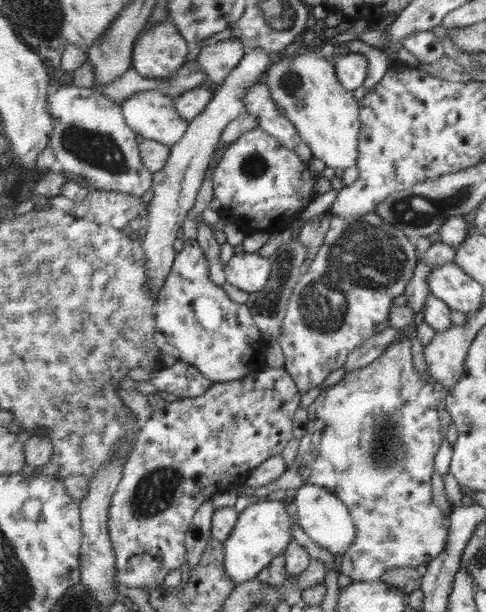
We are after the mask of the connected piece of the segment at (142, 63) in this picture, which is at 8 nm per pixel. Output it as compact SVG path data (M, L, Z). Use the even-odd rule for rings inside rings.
M170 19L154 26L137 39L132 67L143 77L166 80L186 64L190 45Z

